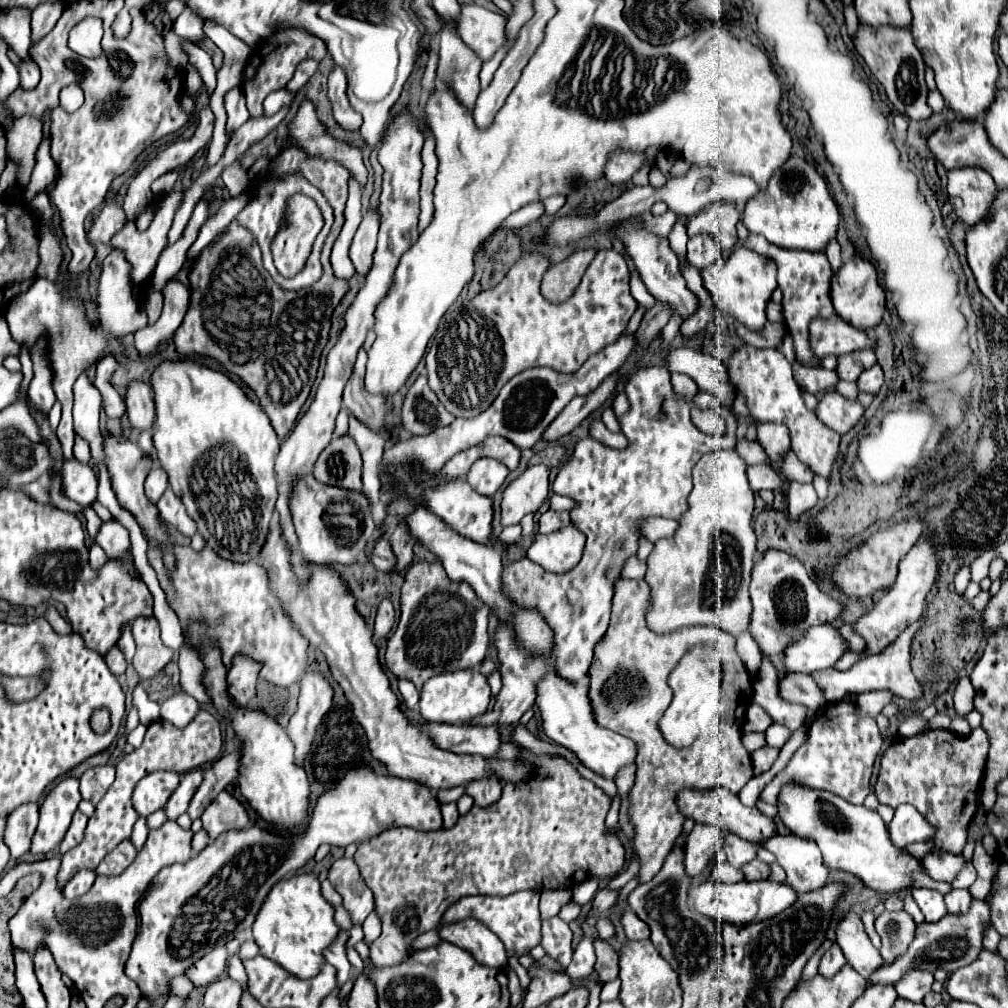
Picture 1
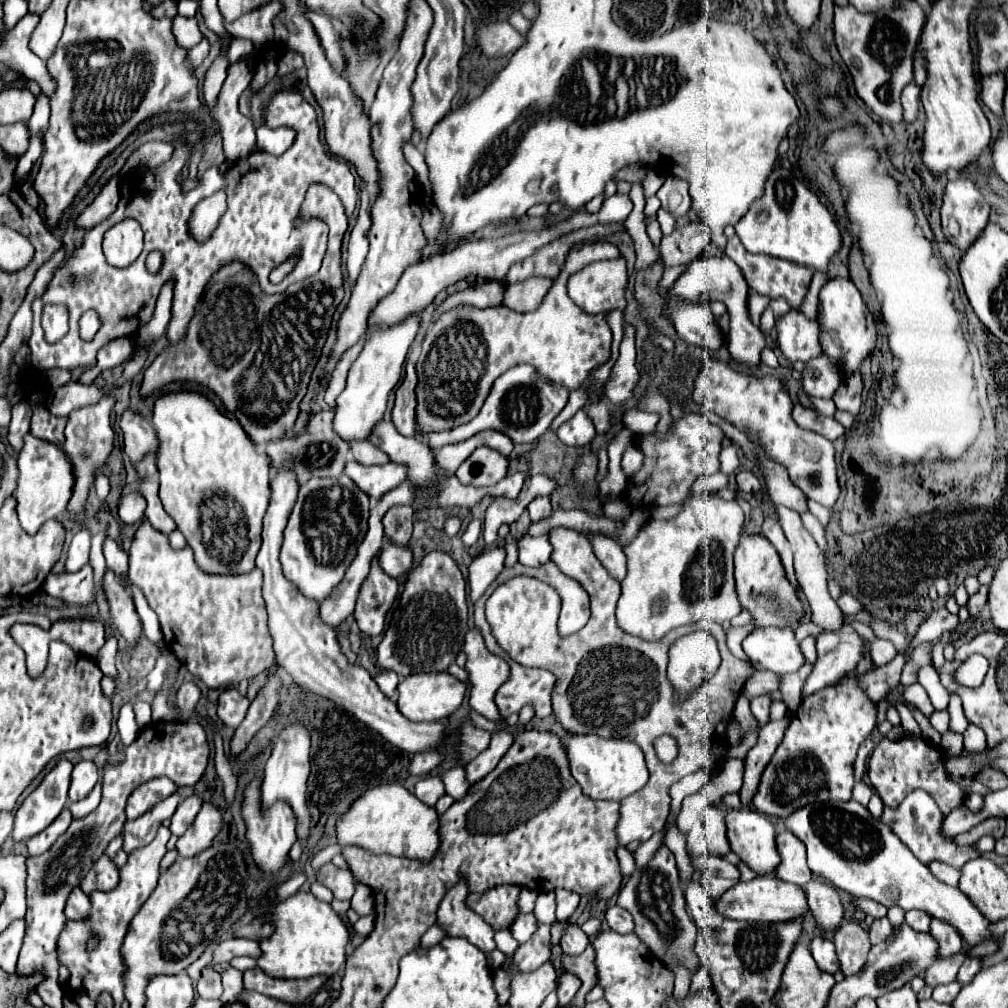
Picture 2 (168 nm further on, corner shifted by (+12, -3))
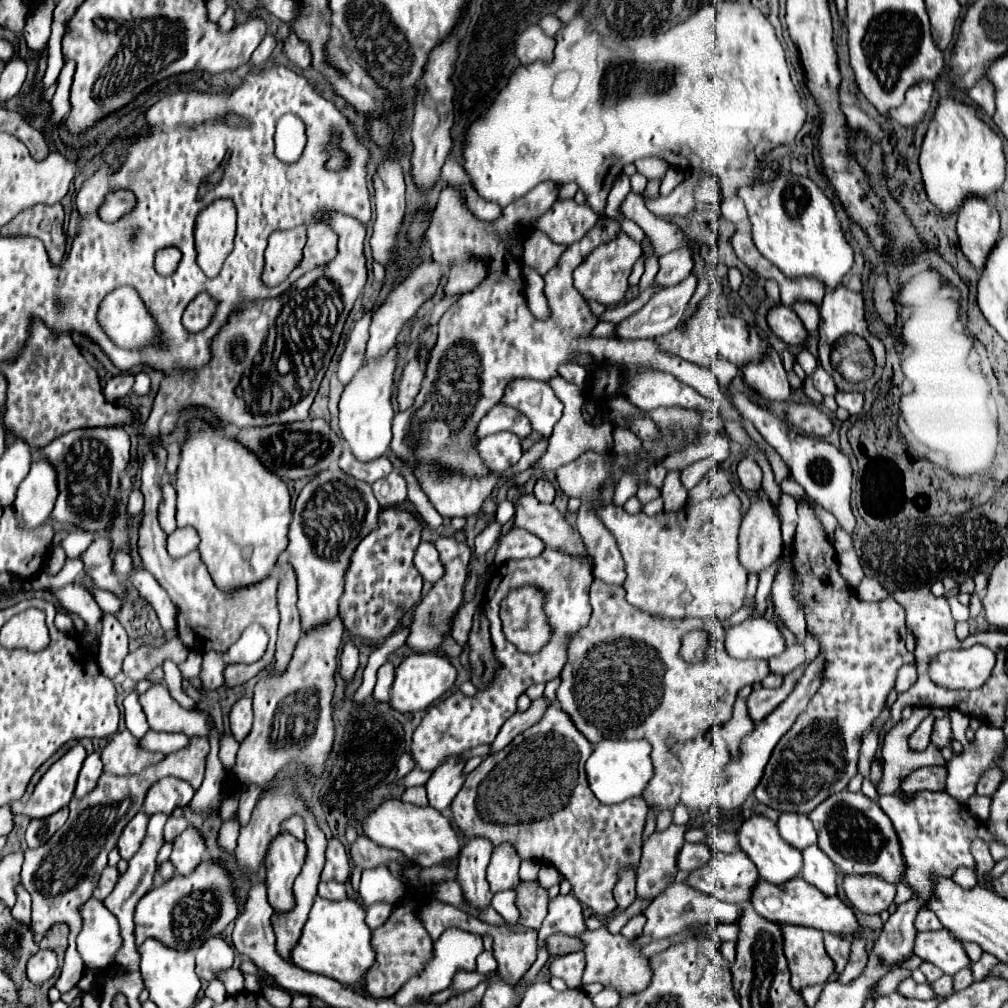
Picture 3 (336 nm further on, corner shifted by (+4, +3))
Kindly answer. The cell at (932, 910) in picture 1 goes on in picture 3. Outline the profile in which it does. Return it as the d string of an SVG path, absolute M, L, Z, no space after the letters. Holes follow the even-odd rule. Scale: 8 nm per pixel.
M923 908L923 910L917 914L917 918L915 918L915 928L917 928L919 932L925 932L925 930L941 930L943 924L937 920L937 916L935 916L931 910Z

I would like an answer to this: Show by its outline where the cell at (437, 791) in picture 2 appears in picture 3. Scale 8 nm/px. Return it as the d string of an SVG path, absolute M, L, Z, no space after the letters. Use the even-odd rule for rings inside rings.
M415 786L415 788L407 788L401 796L401 802L409 802L415 806L429 806L427 802L427 792L423 786Z

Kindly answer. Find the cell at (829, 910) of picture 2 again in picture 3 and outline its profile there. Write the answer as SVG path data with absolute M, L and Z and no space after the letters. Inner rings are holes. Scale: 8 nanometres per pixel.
M811 844L803 850L803 878L817 886L827 896L837 894L837 870L831 864L829 856L825 856L817 844Z

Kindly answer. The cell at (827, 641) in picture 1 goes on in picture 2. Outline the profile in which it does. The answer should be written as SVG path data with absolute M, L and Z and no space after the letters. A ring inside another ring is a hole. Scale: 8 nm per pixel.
M755 628L745 640L747 652L755 670L771 670L775 674L797 672L805 664L805 656L799 648L793 628Z

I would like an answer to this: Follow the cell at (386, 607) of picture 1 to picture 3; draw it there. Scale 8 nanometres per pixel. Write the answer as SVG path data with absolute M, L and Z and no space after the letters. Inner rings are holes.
M385 508L379 512L377 518L377 528L371 530L355 548L351 562L345 570L345 586L343 594L339 598L339 616L343 620L345 630L353 638L363 638L371 642L383 642L401 622L403 614L407 614L419 600L421 600L421 588L423 588L423 578L419 570L413 564L415 550L421 542L421 530L423 530L423 520L417 514L411 514L403 508Z

